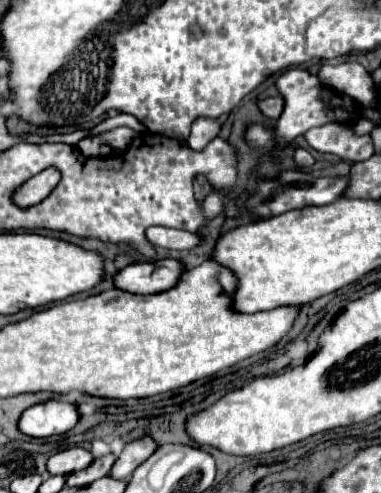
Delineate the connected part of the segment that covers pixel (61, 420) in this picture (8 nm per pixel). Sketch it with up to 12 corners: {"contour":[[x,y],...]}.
{"contour":[[46,401],[26,409],[18,429],[28,437],[70,431],[74,403]]}

